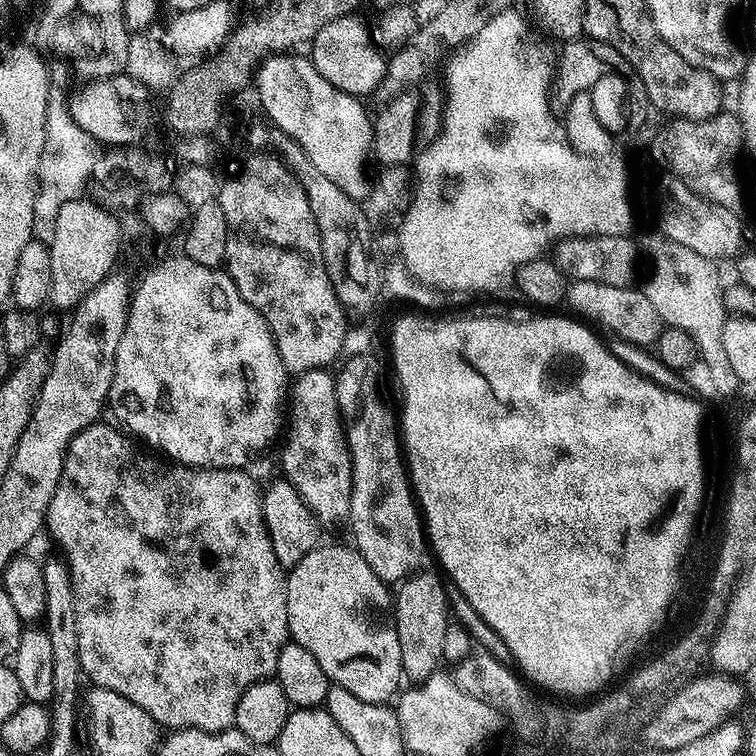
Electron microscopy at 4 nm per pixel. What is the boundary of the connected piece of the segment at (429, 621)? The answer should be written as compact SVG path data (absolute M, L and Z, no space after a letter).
M417 571L399 585L394 592L394 615L398 630L398 646L402 646L402 670L413 685L423 684L431 676L437 675L439 664L444 660L444 639L450 627L450 616L446 611L445 585L432 572Z

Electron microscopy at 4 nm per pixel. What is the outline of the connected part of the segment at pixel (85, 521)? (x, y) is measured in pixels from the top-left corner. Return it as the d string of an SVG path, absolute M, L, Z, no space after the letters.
M104 423L87 425L68 441L60 484L53 490L46 511L46 532L48 528L53 542L60 547L59 555L67 565L72 579L81 673L87 679L89 676L95 687L114 690L114 694L130 698L134 706L142 706L142 710L146 710L146 714L150 714L150 718L154 718L161 729L229 731L236 722L238 698L242 698L242 694L246 694L246 690L254 682L275 677L278 654L290 640L284 589L286 572L274 554L272 539L264 521L261 485L256 485L255 478L247 476L249 473L239 468L194 468L157 458L143 447L135 448L131 444L133 441L119 427L111 428Z

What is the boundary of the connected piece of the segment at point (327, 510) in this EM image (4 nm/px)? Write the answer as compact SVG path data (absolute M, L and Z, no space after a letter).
M315 368L299 373L291 381L290 415L283 440L284 449L280 452L283 475L296 487L308 507L321 521L347 517L352 493L352 459L336 401L336 378L331 371Z

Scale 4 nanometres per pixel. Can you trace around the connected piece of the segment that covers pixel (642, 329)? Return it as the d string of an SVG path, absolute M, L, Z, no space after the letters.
M572 280L566 293L566 304L577 312L573 312L577 317L593 325L601 324L602 327L609 328L614 335L621 336L622 339L629 340L640 348L646 347L647 344L655 345L666 327L646 292L639 287L636 289L636 286L619 288L606 286L606 282Z

